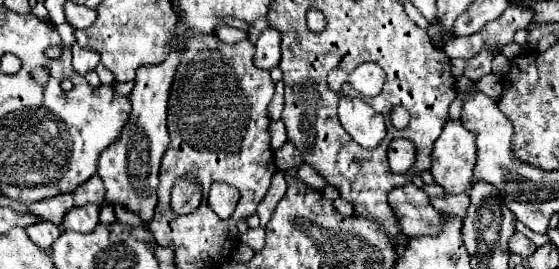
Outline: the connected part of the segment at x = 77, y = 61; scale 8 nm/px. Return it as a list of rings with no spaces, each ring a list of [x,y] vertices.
[[[78,43],[72,45],[72,67],[76,73],[86,75],[88,71],[94,71],[94,67],[100,63],[100,55],[92,49],[84,49]]]

